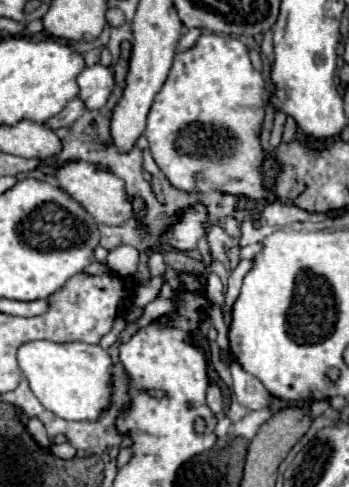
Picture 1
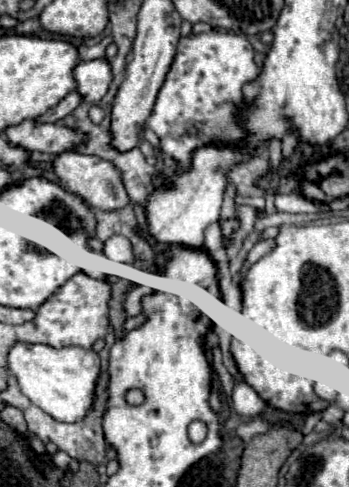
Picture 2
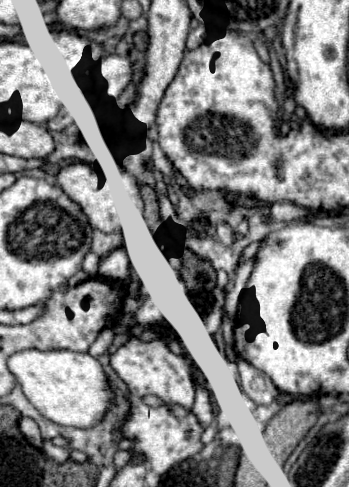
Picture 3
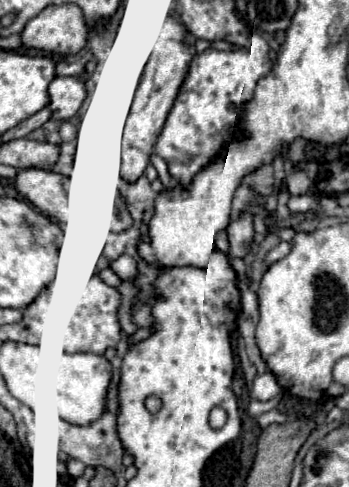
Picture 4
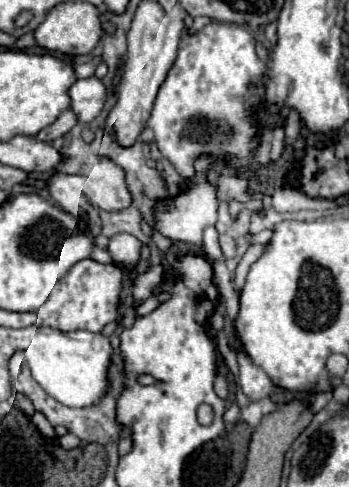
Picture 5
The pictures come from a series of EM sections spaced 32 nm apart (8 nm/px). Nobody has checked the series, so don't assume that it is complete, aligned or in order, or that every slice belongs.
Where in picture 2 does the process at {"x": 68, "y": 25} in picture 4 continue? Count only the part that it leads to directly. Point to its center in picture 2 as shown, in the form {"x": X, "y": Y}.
{"x": 81, "y": 12}

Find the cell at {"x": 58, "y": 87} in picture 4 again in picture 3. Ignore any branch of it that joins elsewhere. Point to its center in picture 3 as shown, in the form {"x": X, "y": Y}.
{"x": 112, "y": 75}

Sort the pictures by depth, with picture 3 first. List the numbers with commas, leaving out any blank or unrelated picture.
3, 1, 5, 2, 4

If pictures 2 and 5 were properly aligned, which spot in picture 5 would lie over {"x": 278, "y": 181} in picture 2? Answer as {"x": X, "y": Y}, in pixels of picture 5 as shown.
{"x": 279, "y": 178}

